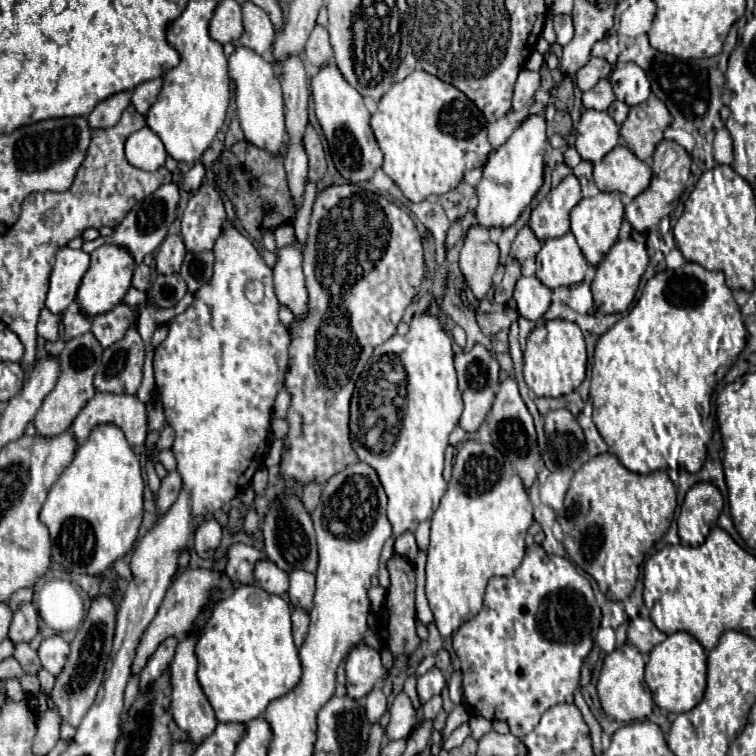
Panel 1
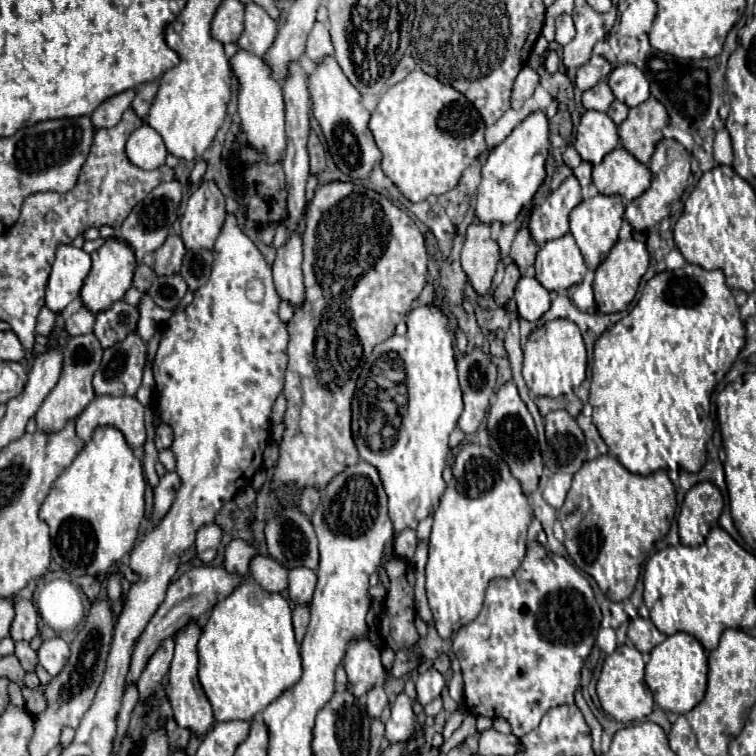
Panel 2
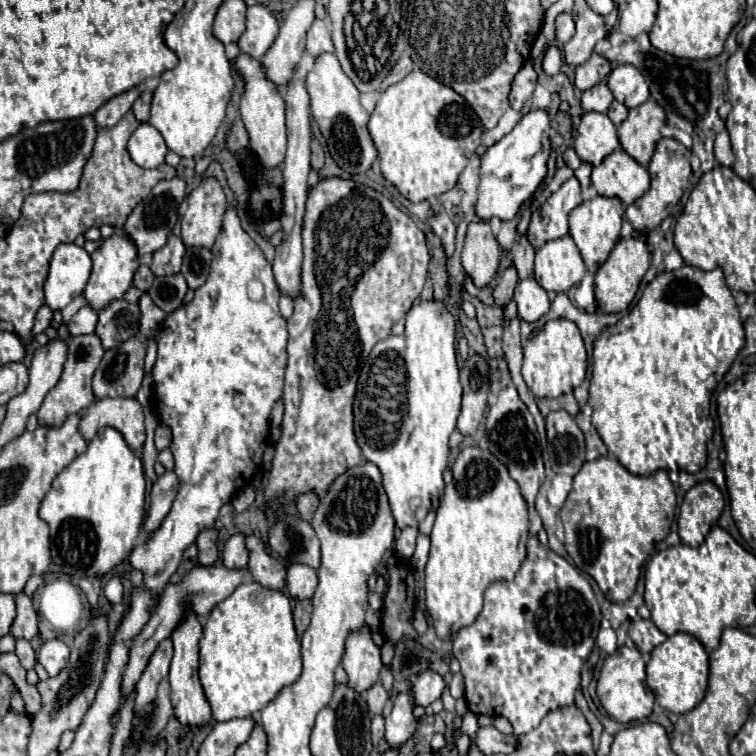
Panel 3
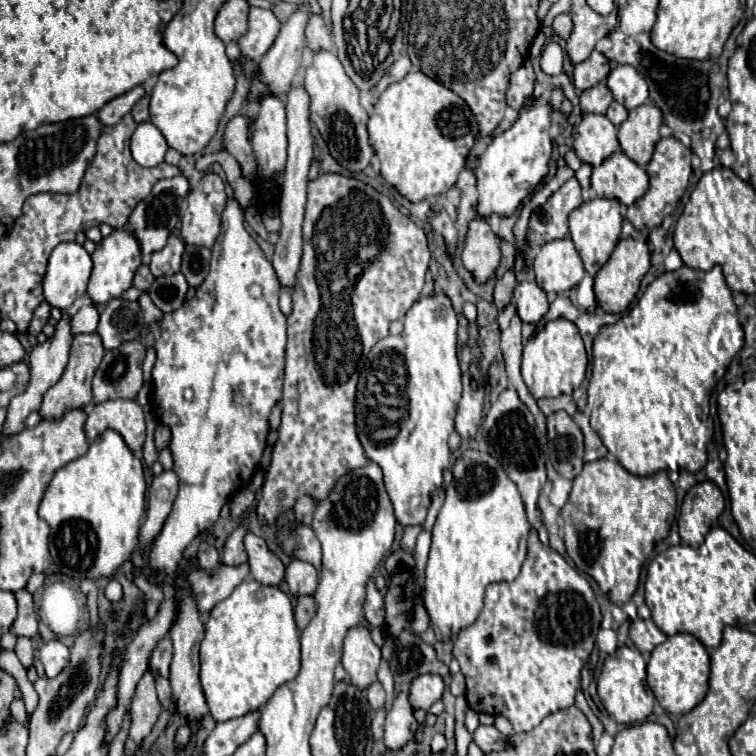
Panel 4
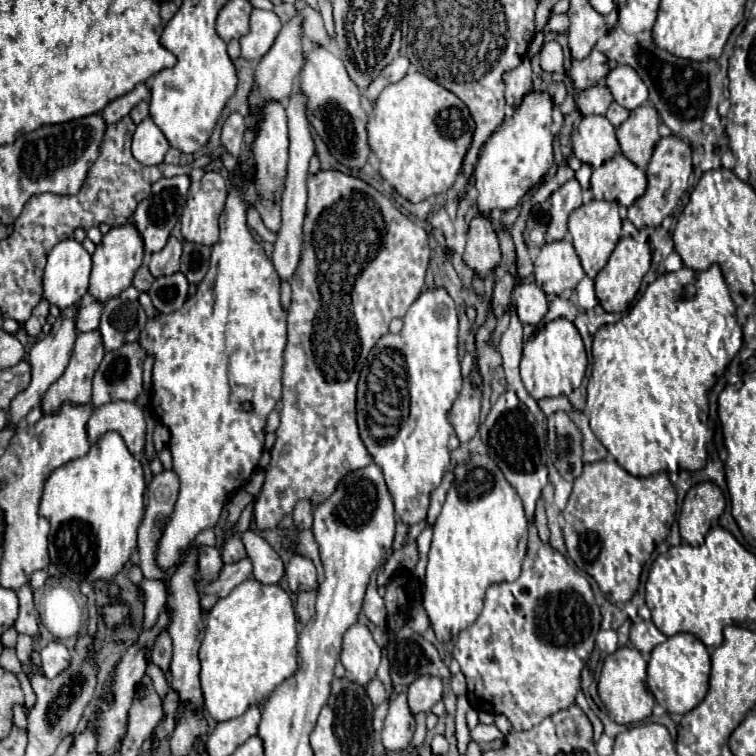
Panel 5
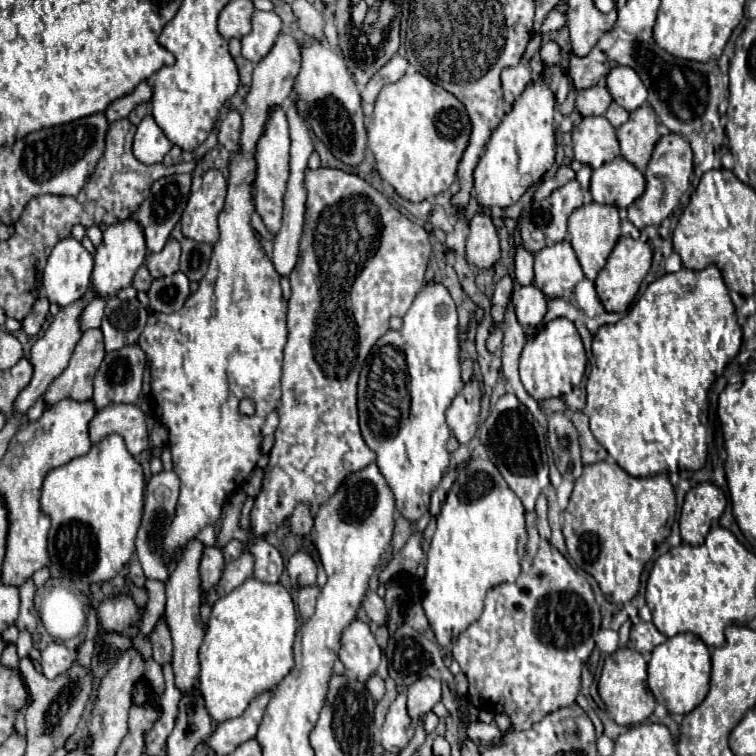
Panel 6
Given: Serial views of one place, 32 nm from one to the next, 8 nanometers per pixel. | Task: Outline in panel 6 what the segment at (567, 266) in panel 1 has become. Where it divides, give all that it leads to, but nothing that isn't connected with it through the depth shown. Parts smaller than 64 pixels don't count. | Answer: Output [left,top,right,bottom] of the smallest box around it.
[534,240,584,298]

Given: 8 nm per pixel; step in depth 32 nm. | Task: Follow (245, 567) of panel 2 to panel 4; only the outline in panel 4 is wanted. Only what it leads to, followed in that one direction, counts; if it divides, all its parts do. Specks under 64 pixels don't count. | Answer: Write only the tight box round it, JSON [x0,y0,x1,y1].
[222,526,246,566]

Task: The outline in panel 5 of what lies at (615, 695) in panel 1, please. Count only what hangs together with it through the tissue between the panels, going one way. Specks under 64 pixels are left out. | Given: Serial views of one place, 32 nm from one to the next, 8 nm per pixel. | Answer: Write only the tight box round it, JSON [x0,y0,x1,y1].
[598,646,654,724]

